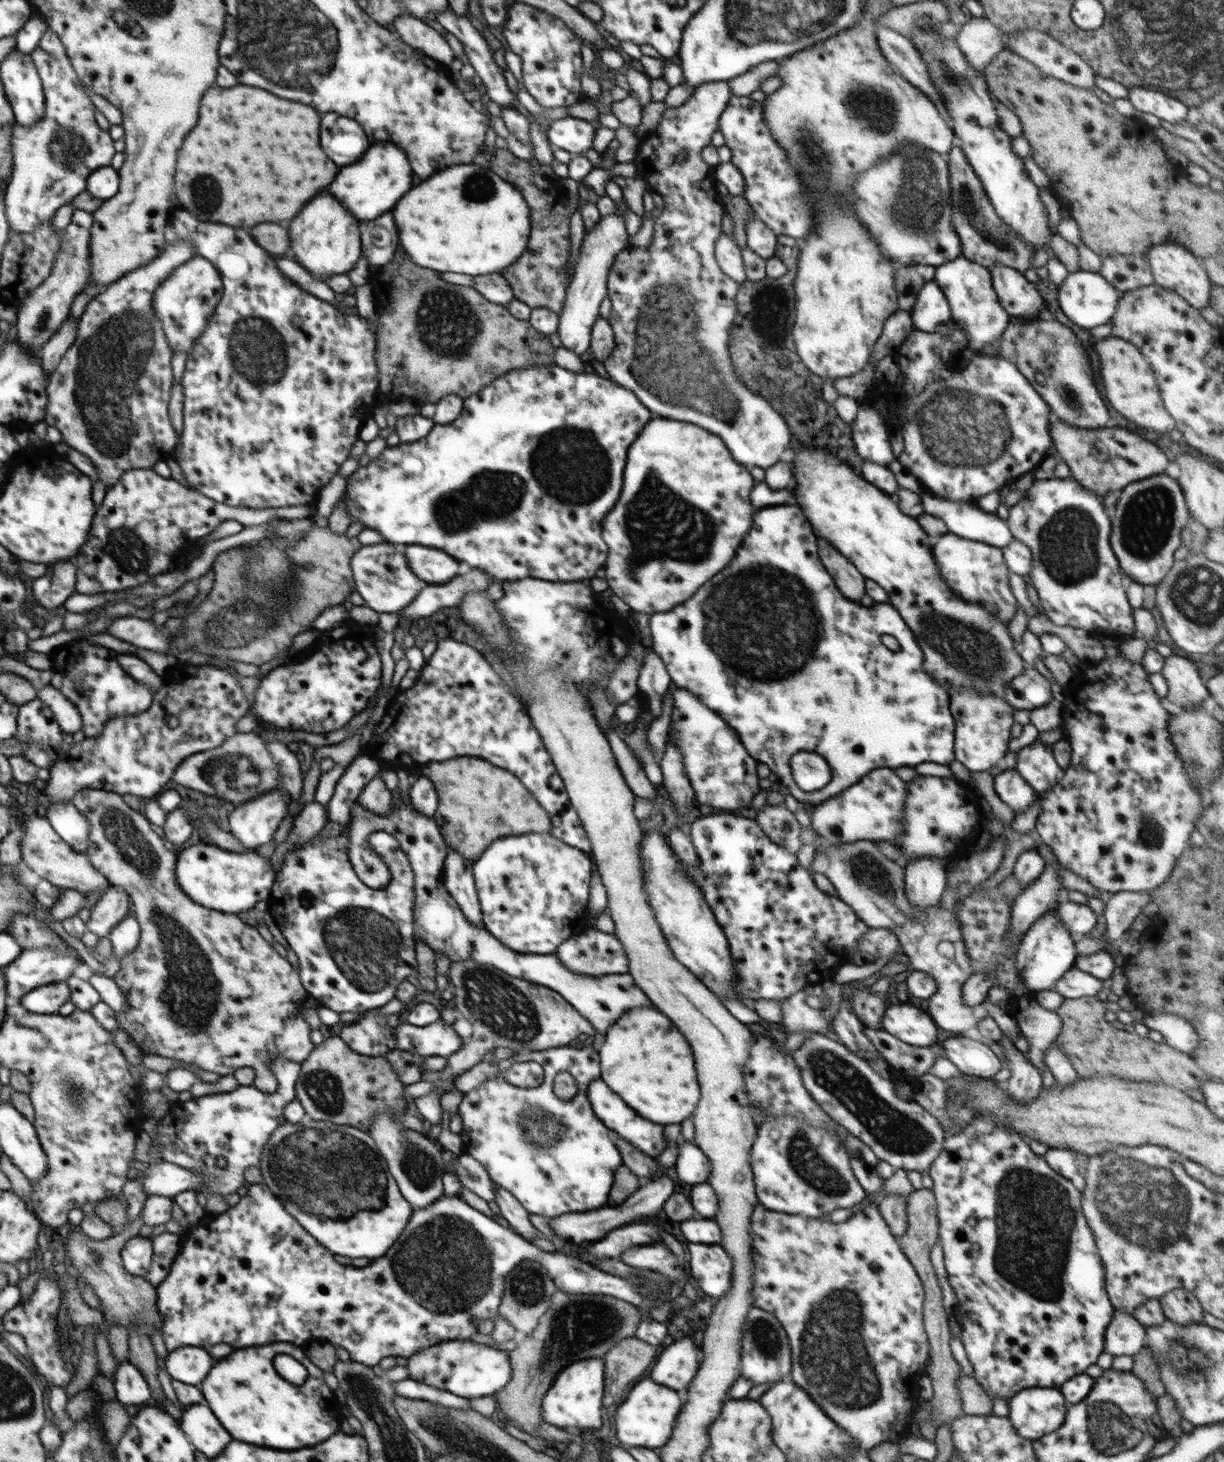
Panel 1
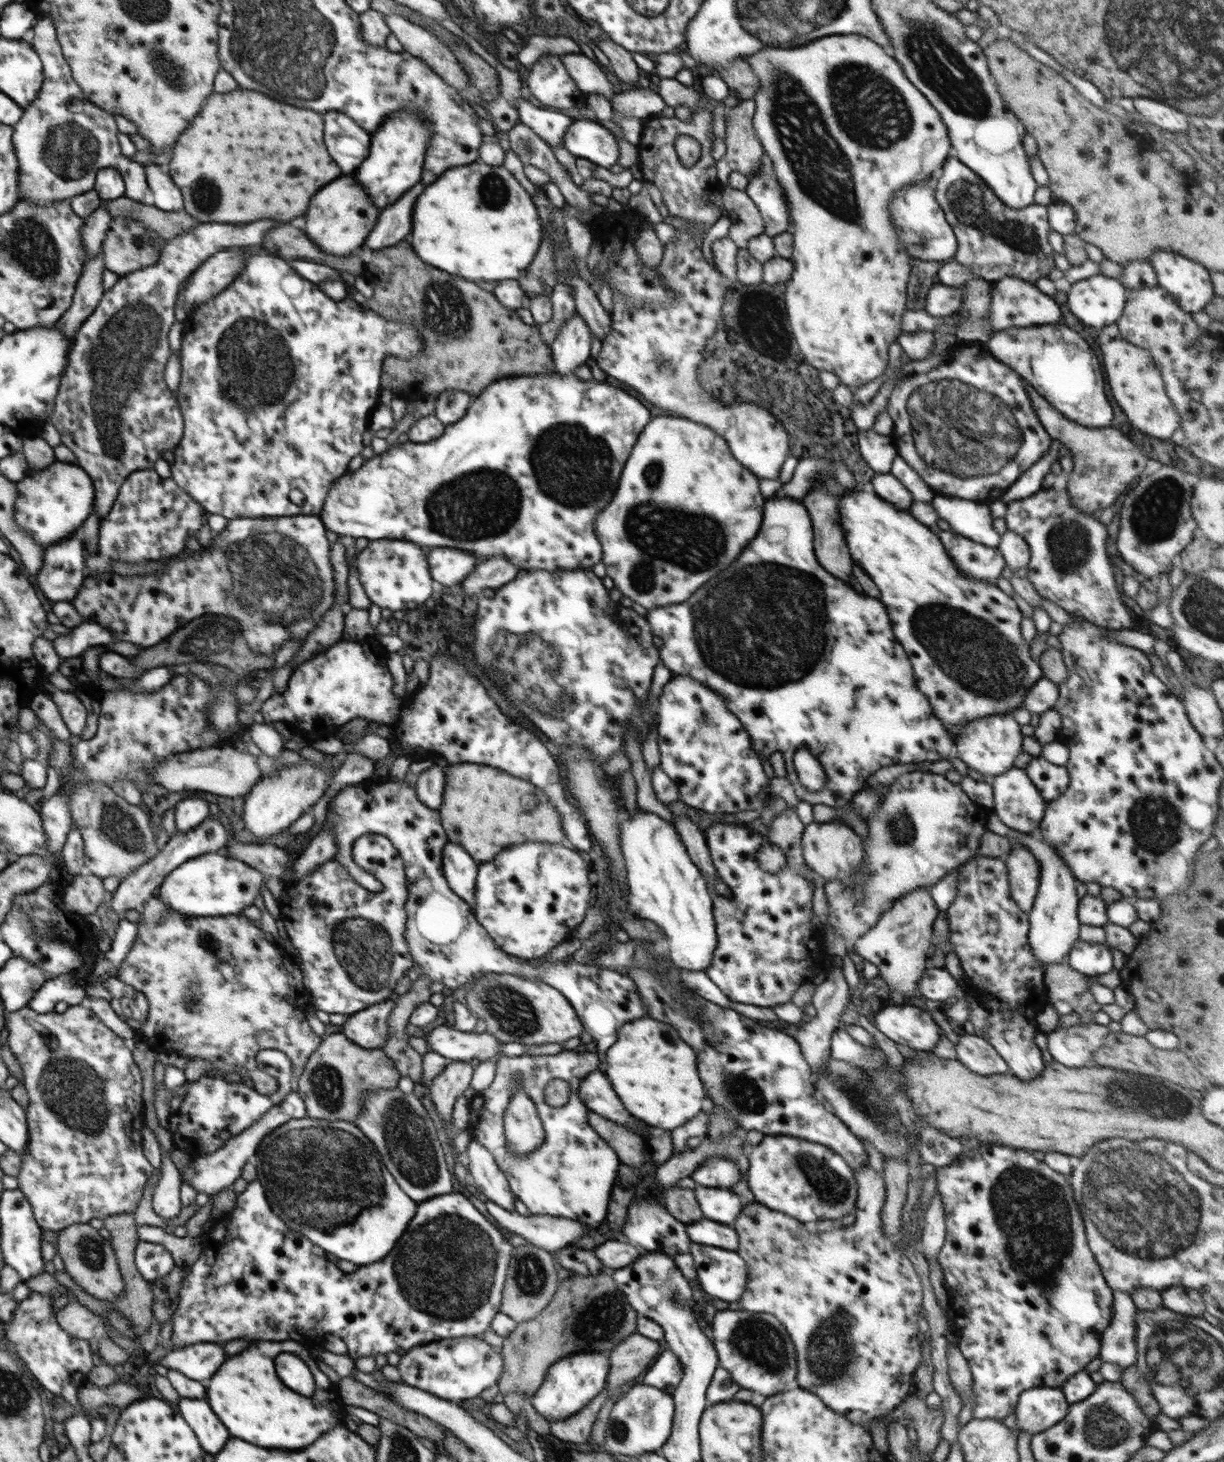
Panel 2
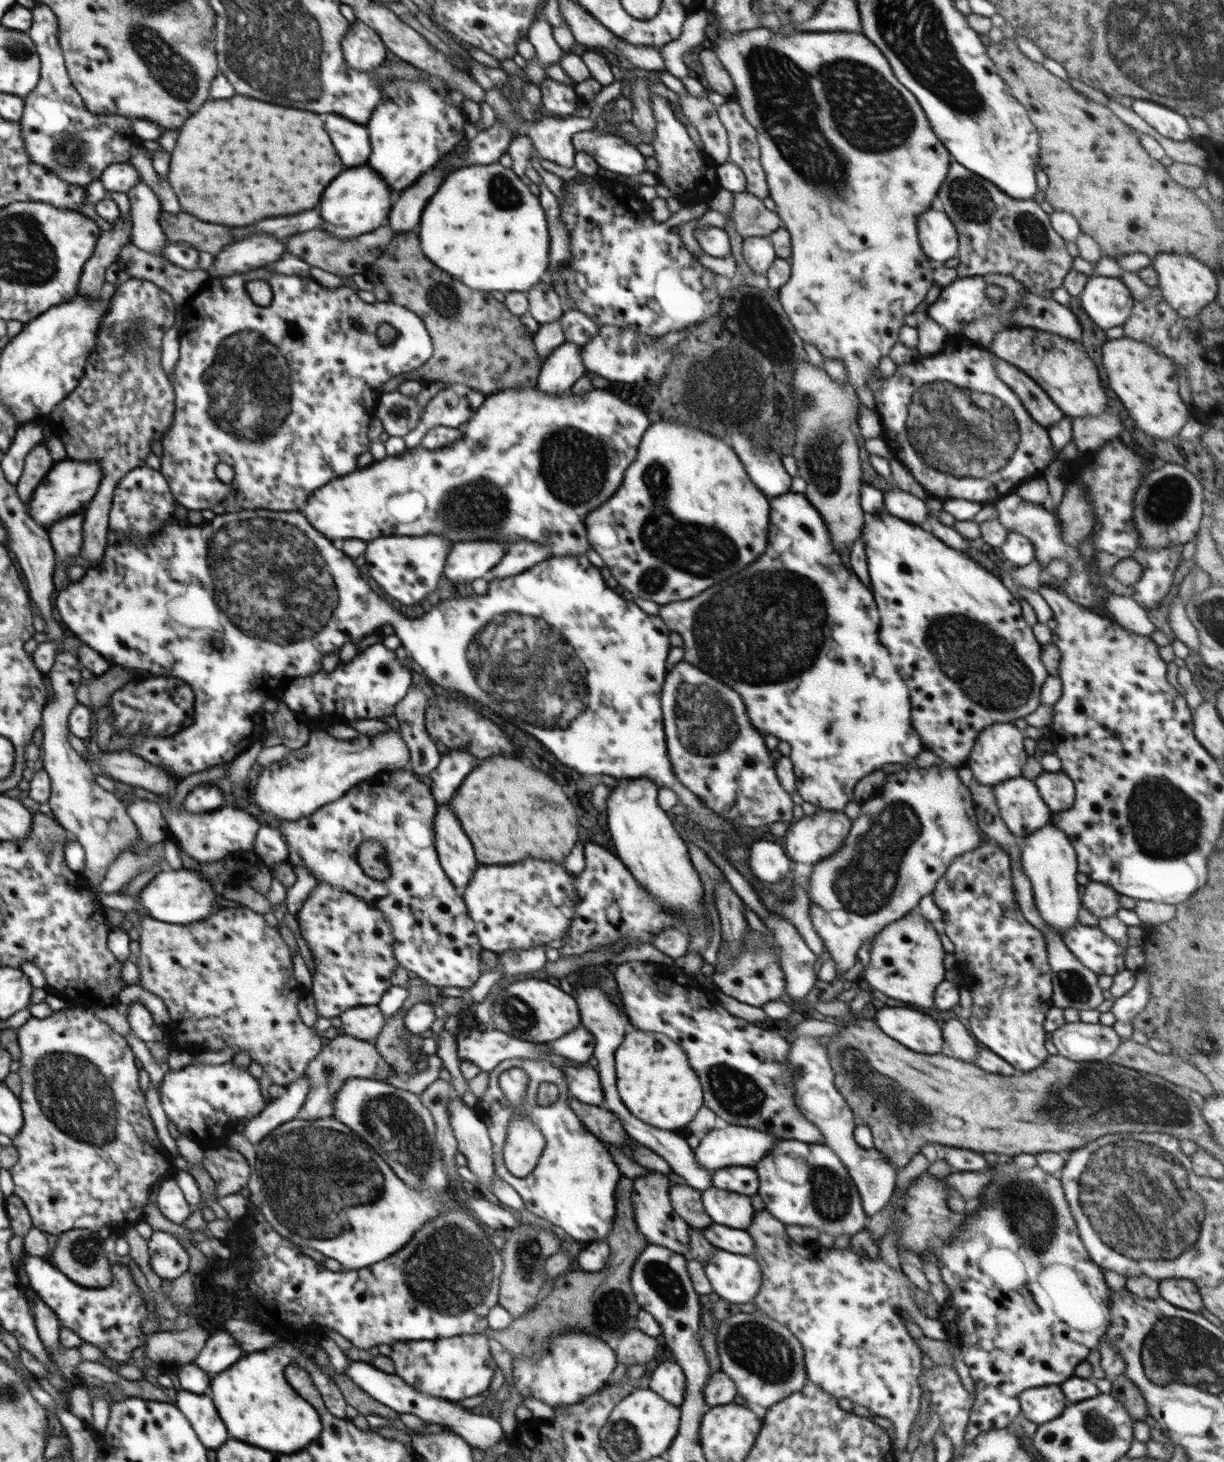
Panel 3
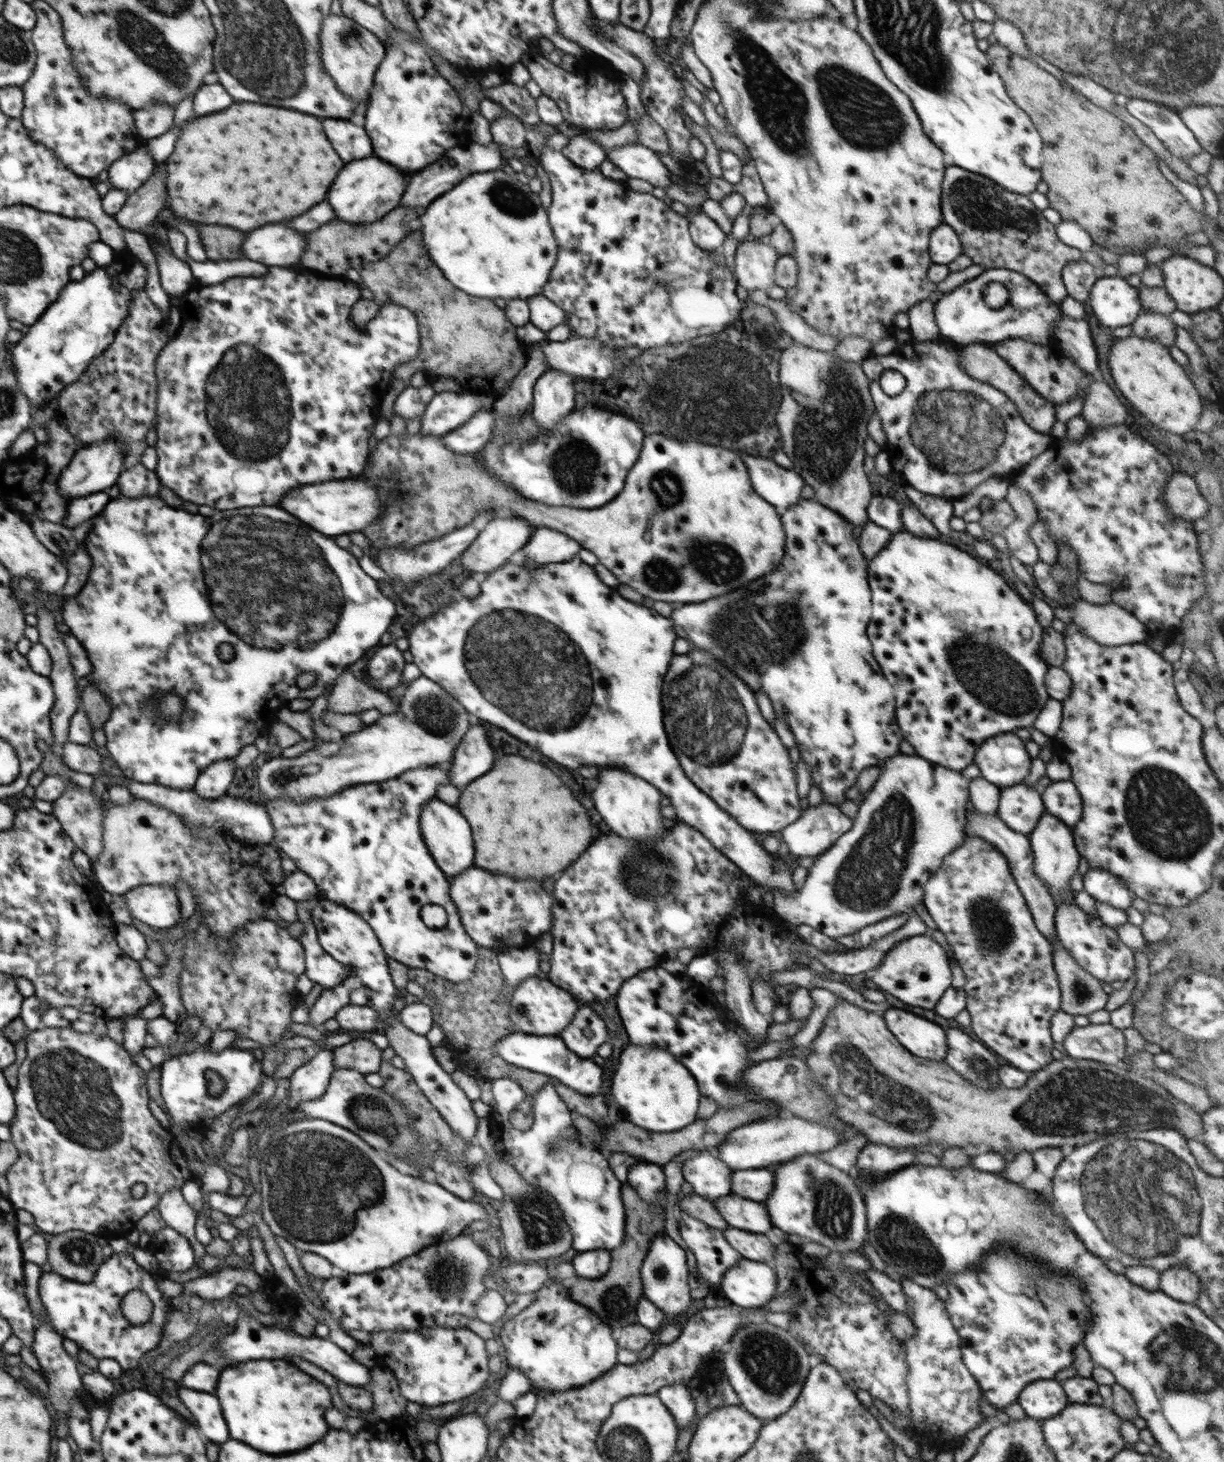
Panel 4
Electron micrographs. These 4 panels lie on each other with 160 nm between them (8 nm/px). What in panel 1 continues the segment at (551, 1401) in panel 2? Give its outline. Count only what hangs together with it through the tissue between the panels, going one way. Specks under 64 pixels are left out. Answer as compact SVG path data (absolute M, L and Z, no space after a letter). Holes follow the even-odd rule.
M599 1358L584 1359L563 1368L543 1396L542 1418L563 1430L594 1430L602 1426L604 1416L605 1364Z

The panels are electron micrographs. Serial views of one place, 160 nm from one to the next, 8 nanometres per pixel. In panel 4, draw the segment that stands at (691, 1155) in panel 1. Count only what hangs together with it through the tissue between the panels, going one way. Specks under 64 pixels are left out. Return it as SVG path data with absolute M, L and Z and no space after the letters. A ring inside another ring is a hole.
M772 1169L732 1170L731 1192L738 1197L765 1202L774 1190Z

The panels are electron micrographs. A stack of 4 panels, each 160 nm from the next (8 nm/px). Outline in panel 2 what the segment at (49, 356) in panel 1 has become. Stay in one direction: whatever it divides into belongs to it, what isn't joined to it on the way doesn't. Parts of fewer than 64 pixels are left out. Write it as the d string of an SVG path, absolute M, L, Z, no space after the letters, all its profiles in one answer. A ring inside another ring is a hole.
M102 250L89 260L78 279L72 305L58 320L57 327L71 340L80 325L94 312L103 293L102 271L105 269Z

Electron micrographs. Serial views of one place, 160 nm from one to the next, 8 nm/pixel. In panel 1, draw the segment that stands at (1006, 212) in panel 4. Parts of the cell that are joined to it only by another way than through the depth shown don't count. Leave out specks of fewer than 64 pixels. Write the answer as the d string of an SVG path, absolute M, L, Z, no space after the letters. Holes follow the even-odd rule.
M953 146L948 153L950 172L952 224L961 240L961 254L968 260L987 269L993 264L1004 264L1024 274L1032 267L1032 258L1036 253L1035 246L1021 239L997 214L992 206L982 181L968 163L960 147Z

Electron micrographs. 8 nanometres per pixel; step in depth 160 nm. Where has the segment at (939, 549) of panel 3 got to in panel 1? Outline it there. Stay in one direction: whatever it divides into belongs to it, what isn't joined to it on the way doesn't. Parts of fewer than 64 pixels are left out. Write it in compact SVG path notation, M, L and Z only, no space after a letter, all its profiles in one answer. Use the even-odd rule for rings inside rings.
M804 448L795 457L792 461L795 486L792 504L802 510L818 539L834 546L862 576L876 582L887 592L887 603L900 613L922 650L923 669L946 690L953 685L953 688L974 688L1002 696L1000 690L1005 690L1013 678L1024 672L1026 662L1016 652L1006 623L981 604L962 599L944 584L932 547L928 544L928 536L917 520L902 513L893 496L870 484L862 474L854 473L852 466L844 461L830 458L818 448Z

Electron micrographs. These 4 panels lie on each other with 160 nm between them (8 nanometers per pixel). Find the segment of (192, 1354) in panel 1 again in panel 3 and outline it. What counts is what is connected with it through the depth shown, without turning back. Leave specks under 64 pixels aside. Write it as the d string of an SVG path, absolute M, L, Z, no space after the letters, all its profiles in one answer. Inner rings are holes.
M218 1331L216 1334L209 1336L205 1342L202 1352L194 1359L194 1364L197 1364L204 1372L207 1372L210 1377L217 1375L219 1372L226 1370L228 1366L232 1366L232 1362L238 1361L242 1356L240 1344L227 1331Z

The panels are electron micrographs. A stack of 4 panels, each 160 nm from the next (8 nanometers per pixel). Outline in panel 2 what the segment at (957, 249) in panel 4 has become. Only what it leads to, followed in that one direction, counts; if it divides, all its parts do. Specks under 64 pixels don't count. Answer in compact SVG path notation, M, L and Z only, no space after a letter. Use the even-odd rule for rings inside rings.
M930 179L921 180L917 184L909 184L896 191L891 200L891 212L889 212L891 216L889 217L897 235L913 259L946 263L953 260L957 251L957 238L949 222L946 222L942 207L934 198Z

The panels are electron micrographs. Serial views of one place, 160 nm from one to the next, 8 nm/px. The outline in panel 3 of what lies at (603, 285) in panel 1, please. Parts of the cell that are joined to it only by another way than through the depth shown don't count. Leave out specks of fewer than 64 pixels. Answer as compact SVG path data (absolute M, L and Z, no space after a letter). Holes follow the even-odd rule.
M565 341L542 363L535 387L546 394L562 394L584 374L579 344Z

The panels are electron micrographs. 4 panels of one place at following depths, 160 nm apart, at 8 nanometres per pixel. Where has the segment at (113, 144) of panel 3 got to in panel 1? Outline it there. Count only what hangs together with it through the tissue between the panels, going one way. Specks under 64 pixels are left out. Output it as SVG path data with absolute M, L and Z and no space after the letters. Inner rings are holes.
M48 28L36 49L29 56L42 80L45 115L35 125L28 127L27 132L18 130L12 134L10 151L13 155L13 169L5 188L4 200L10 229L19 233L33 231L39 227L39 224L52 219L60 206L69 204L78 194L87 190L88 176L94 170L111 166L112 159L117 153L110 133L101 129L96 123L94 112L97 108L90 100L90 96L84 92L82 83L79 81L74 67L71 66L66 55L66 48L58 39L58 35Z

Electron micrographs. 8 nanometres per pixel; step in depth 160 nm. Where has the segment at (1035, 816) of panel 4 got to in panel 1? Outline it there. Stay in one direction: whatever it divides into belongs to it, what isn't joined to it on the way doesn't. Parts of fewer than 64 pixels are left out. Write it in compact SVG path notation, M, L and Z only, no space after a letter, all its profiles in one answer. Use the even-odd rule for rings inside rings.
M1006 769L994 777L994 789L998 798L1008 804L1015 814L1020 814L1033 805L1037 792L1032 789L1022 775L1014 769Z

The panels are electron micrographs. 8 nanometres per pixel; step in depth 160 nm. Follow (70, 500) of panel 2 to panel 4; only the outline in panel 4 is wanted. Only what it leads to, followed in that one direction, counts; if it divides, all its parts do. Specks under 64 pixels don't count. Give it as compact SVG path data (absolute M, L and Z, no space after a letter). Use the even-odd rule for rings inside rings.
M113 440L94 443L82 448L78 448L72 457L70 464L62 471L57 478L58 490L61 495L70 498L70 500L85 497L95 492L109 489L117 484L118 477L124 470L125 456L118 443Z

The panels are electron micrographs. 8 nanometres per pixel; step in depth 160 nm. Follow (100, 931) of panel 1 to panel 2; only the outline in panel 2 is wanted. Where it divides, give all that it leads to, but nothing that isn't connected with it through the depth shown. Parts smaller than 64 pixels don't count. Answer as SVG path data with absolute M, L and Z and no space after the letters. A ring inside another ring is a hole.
M206 817L206 820L198 826L188 829L187 831L178 831L171 836L164 848L153 858L148 860L146 864L133 870L114 891L111 900L111 907L119 918L124 918L126 910L141 911L145 902L150 900L153 893L167 878L168 874L182 863L192 860L196 856L202 856L207 852L221 853L223 848L228 844L229 838L232 837L232 830L226 831L224 824L220 820L212 820Z

